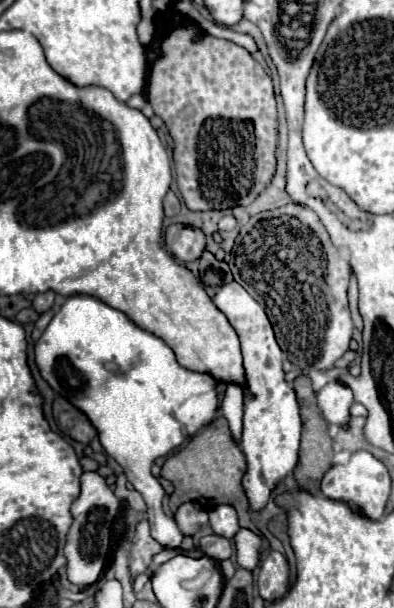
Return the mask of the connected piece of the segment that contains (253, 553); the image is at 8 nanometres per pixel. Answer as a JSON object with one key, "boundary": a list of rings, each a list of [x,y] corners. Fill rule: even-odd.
{"boundary":[[[241,528],[235,534],[235,546],[237,546],[237,564],[245,570],[253,570],[259,564],[259,548],[261,548],[263,538],[249,530],[249,528]]]}

